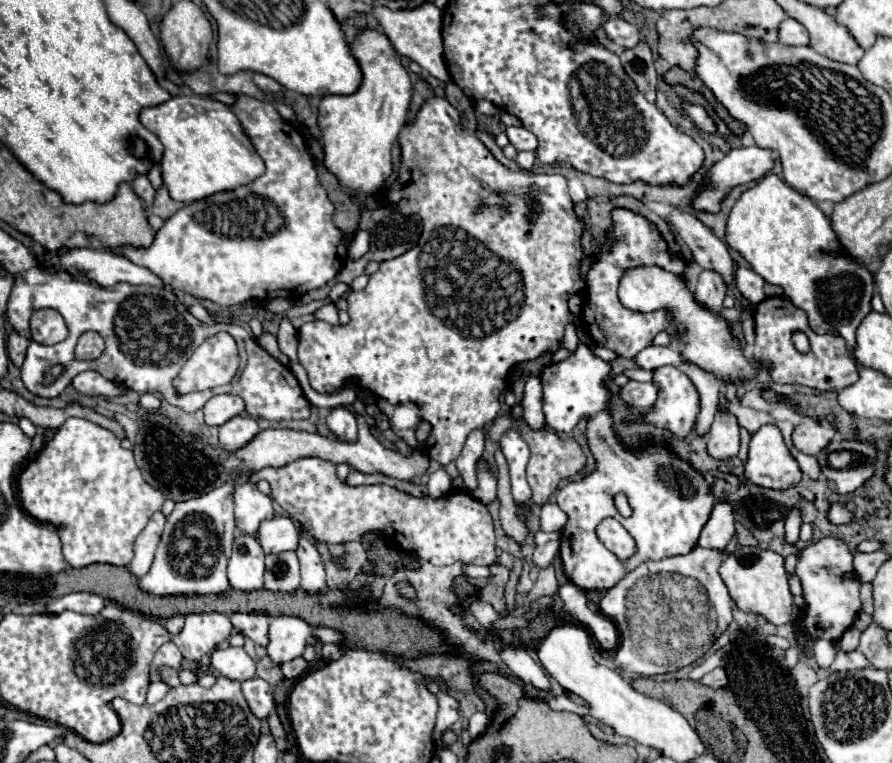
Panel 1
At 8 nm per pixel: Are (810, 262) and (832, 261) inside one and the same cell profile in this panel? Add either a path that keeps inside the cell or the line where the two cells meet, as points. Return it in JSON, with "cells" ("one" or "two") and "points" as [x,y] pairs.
{"cells":"one","points":[[821,263]]}

